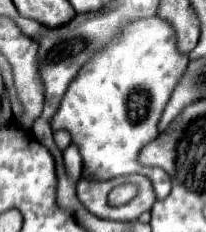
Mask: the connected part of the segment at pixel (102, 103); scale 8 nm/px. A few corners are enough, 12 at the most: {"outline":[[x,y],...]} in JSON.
{"outline":[[139,18],[71,80],[51,128],[93,182],[137,164],[189,58]]}

